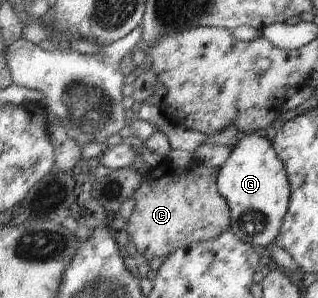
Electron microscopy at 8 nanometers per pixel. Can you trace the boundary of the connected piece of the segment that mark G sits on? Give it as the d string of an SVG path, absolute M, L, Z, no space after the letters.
M249 133L245 135L232 148L229 158L218 170L218 191L228 202L231 211L231 222L228 230L244 243L251 244L254 248L267 250L267 246L274 244L274 240L279 236L283 219L288 211L290 201L290 184L286 175L285 167L281 159L275 154L275 149L266 137Z

